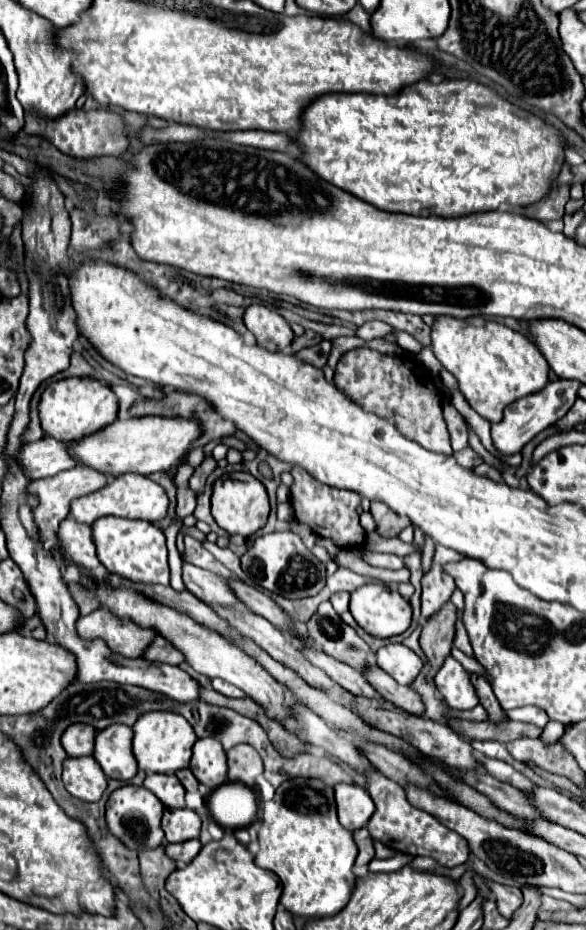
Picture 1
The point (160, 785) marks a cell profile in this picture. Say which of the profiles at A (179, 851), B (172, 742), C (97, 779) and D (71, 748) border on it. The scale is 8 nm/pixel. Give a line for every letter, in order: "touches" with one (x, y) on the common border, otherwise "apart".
A: apart
B: touches (160, 773)
C: apart
D: apart

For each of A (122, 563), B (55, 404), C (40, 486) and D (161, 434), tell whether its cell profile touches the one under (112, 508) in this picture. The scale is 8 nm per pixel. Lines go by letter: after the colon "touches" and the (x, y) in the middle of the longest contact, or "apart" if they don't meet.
A: touches (125, 518)
B: apart
C: touches (85, 495)
D: touches (128, 472)

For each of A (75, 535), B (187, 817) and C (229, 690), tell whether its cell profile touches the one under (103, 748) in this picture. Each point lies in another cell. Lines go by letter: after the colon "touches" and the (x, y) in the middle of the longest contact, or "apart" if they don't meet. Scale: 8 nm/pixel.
A: apart
B: apart
C: apart

